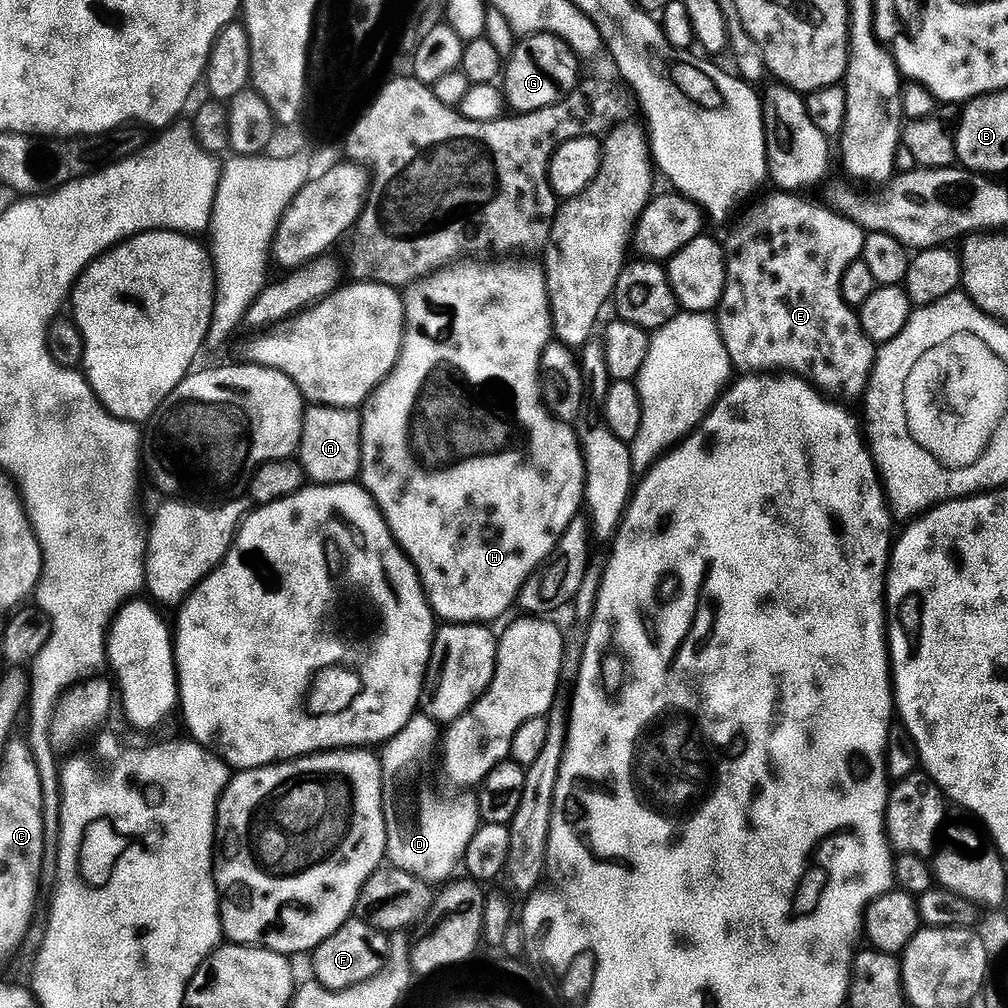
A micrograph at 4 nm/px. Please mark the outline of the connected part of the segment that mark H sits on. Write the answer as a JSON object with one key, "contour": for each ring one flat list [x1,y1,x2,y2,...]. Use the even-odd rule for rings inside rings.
{"contour":[[468,262,438,272,407,289,404,296,407,332,400,361,387,380,373,392,370,403,362,412,362,487,376,499,392,537,411,558,420,575,423,595,428,597,429,609,444,622,492,622,488,620,506,615,512,604,514,608,519,601,528,579,555,552,556,543,584,508,584,451,580,448,577,429,571,423,557,420,544,405,544,397,540,394,540,359,554,336,548,282,540,270,515,268,512,264,479,268,476,264,479,263]]}

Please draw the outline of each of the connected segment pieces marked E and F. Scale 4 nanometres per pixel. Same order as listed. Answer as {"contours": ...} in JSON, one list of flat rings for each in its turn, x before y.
{"contours":[[[773,191,773,196,765,198,761,204,756,204,740,220,740,225,732,232,732,237,726,240,726,255,728,257,728,277,724,287,724,296,720,299,718,309,718,323,722,342,732,359,733,369,740,374,797,374,812,380,816,386,827,393,841,392,844,396,856,396,868,387,868,379,872,377,872,368,876,364,877,345,865,334,864,327,860,325,860,317,857,309,851,308,844,297,844,277,848,275,850,266,856,260,861,259,861,245,863,245,865,233,860,225,855,224,848,216,839,211,831,212,820,204,811,204,804,200,803,195,790,192]],[[353,918,346,921,334,935,326,938,326,942,319,944,315,952,311,953,315,983,329,988,331,992,345,992,367,985,364,984,367,980,375,981,381,975,379,972,387,966,388,955,392,952,388,940,389,937,385,933,379,932,365,920]]]}

